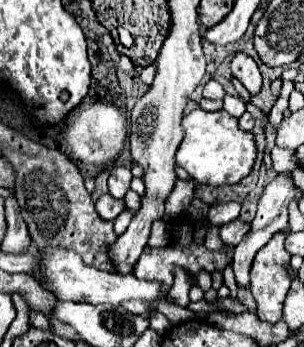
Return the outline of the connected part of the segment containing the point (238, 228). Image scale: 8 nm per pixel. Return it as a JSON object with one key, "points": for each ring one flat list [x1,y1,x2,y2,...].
{"points":[[235,219,235,221,227,223,227,225,221,225,219,237,223,239,223,243,225,243,225,245,235,247,235,245,243,239,243,235,245,235,247,231,249,231,249,225,247,225,247,223,243,223,241,219]]}

